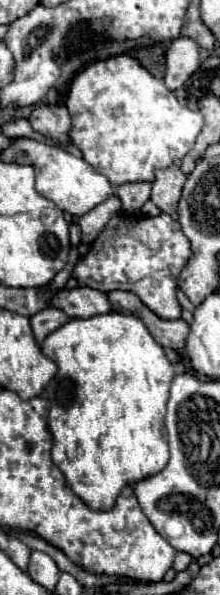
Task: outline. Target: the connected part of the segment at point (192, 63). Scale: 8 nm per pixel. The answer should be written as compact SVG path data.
M187 37L175 39L167 51L165 85L173 91L179 89L197 67L199 67L199 45Z

